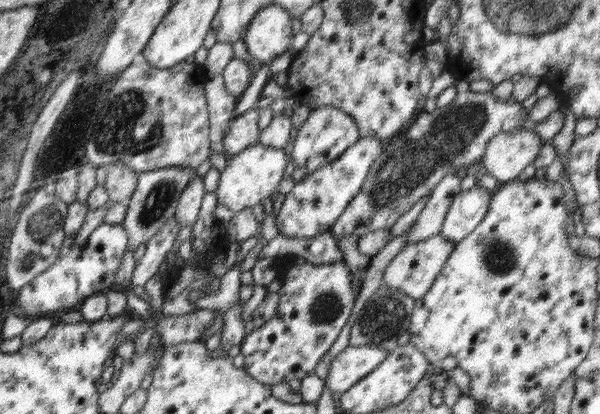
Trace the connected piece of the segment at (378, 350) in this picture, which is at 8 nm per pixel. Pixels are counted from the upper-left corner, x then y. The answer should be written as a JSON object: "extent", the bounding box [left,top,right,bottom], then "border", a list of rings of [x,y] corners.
{"extent":[324,344,390,393],"border":[[[390,344],[385,346],[348,346],[331,362],[324,381],[325,390],[346,393],[353,385],[371,374],[389,354]]]}

